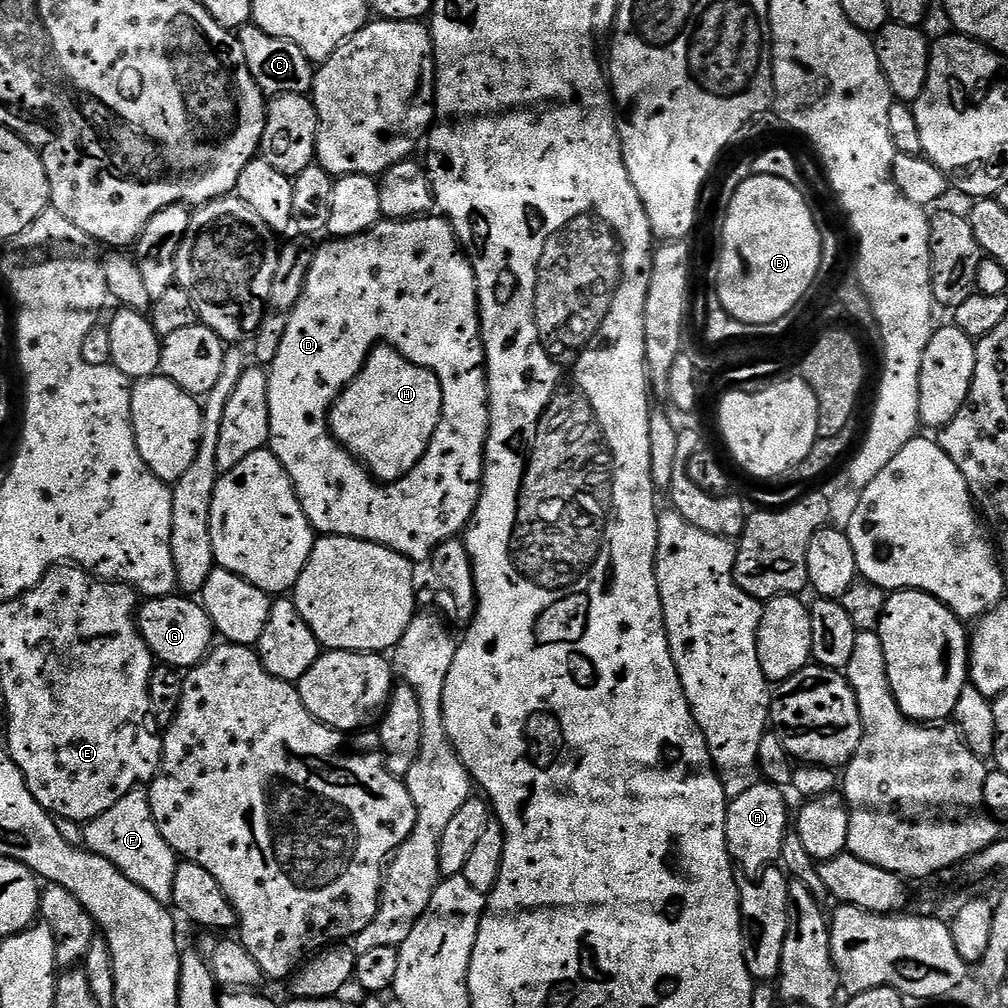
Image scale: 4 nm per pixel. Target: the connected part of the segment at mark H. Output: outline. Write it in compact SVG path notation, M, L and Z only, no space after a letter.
M377 346L368 353L364 369L345 386L340 397L332 403L332 411L328 413L328 427L332 430L332 437L368 469L373 480L390 484L410 474L410 470L414 470L414 466L422 462L434 438L434 430L441 414L442 386L436 375L430 369L410 362L396 348Z

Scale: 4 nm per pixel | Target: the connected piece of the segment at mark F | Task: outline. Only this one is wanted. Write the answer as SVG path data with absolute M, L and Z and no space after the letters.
M143 787L135 788L133 792L126 794L126 798L114 802L114 806L106 810L106 814L87 821L83 828L82 844L87 851L109 860L130 882L144 888L146 894L153 896L160 904L171 905L178 857L166 838L158 834L148 794Z

